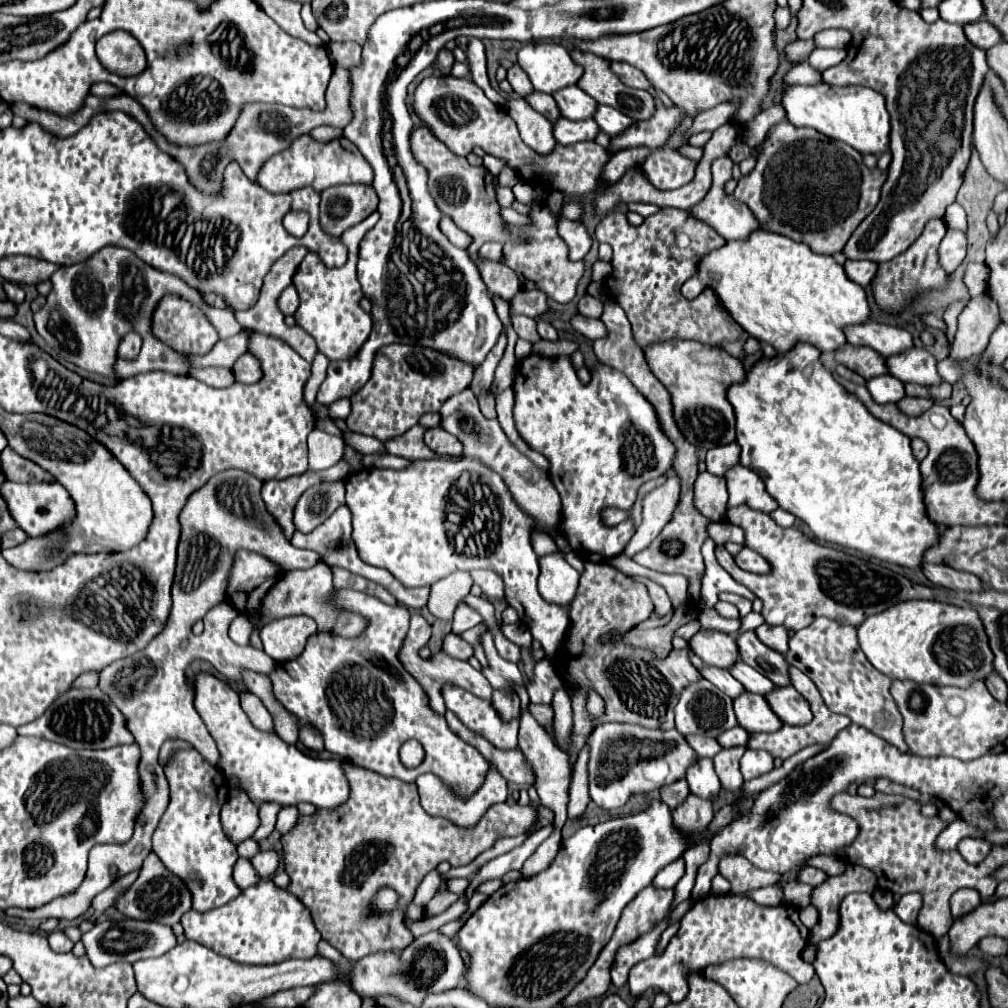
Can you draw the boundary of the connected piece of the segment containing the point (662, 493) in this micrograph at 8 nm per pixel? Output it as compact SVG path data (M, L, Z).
M669 478L665 486L659 486L643 496L643 510L641 510L641 526L637 528L635 536L631 538L629 546L625 548L625 556L633 556L641 550L645 550L647 542L653 542L653 538L663 530L665 522L669 522L675 504L679 498L679 482L677 478Z

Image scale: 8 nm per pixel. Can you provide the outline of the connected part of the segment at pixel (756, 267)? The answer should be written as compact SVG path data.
M759 228L757 234L749 234L745 240L729 240L719 250L713 250L701 256L697 264L697 274L691 276L681 292L687 300L697 298L705 288L709 288L727 314L753 338L771 344L779 354L789 352L795 342L809 342L817 346L823 354L835 352L839 346L845 344L843 326L847 324L861 324L869 320L869 304L865 290L853 284L847 276L843 266L839 266L833 256L815 254L809 246L789 240L785 236L777 236L775 232Z

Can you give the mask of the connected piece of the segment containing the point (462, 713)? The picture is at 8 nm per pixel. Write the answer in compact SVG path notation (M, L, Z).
M445 686L443 696L447 710L451 710L467 728L493 742L493 746L501 750L517 746L517 730L521 716L503 722L503 718L489 700L477 698L475 694L457 686Z

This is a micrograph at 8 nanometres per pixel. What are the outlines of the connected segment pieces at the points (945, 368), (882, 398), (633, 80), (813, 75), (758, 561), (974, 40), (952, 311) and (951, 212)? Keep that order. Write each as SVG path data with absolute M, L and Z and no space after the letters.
M948 357L937 362L937 369L941 379L950 384L959 382L963 374L962 369Z
M881 374L881 376L869 378L867 388L869 388L869 392L877 404L899 402L905 396L903 384L897 378L893 378L891 374Z
M613 62L611 64L613 72L619 76L619 80L625 84L625 86L631 86L631 88L641 88L641 90L651 90L651 82L645 78L645 74L637 68L633 68L631 64L625 64L625 62Z
M801 62L797 66L793 66L785 76L783 82L785 84L817 84L821 80L819 72L815 68L809 66L809 62Z
M743 546L735 556L735 562L741 570L747 570L747 572L757 572L757 574L767 574L769 572L769 566L765 562L765 558L757 556L751 548Z
M977 20L973 24L965 24L963 30L965 30L967 40L971 44L975 44L977 48L983 48L983 50L987 50L987 48L995 46L997 42L1001 42L1001 34L987 20Z
M960 300L948 307L944 313L943 319L946 323L946 337L949 343L952 343L954 340L955 332L957 330L957 319L959 314L962 312L963 308L966 305L965 300Z
M955 202L955 204L951 204L949 208L947 208L947 212L945 212L945 218L943 218L945 222L947 222L947 226L949 228L953 228L953 230L961 230L961 232L967 232L967 220L965 220L965 210Z

